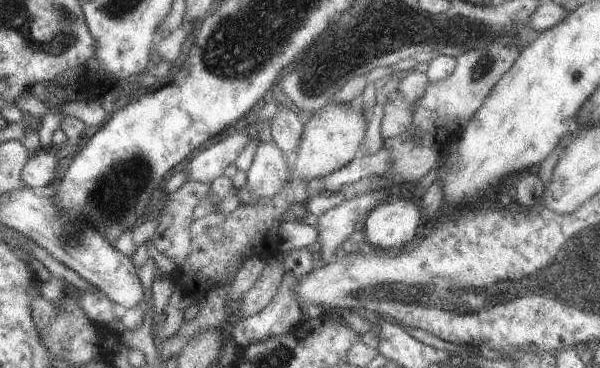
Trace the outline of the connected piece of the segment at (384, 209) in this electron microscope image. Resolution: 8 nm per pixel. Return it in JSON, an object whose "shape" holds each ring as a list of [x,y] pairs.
{"shape":[[[398,194],[366,214],[366,226],[362,234],[370,248],[398,250],[416,238],[418,226],[420,204],[410,196]]]}

